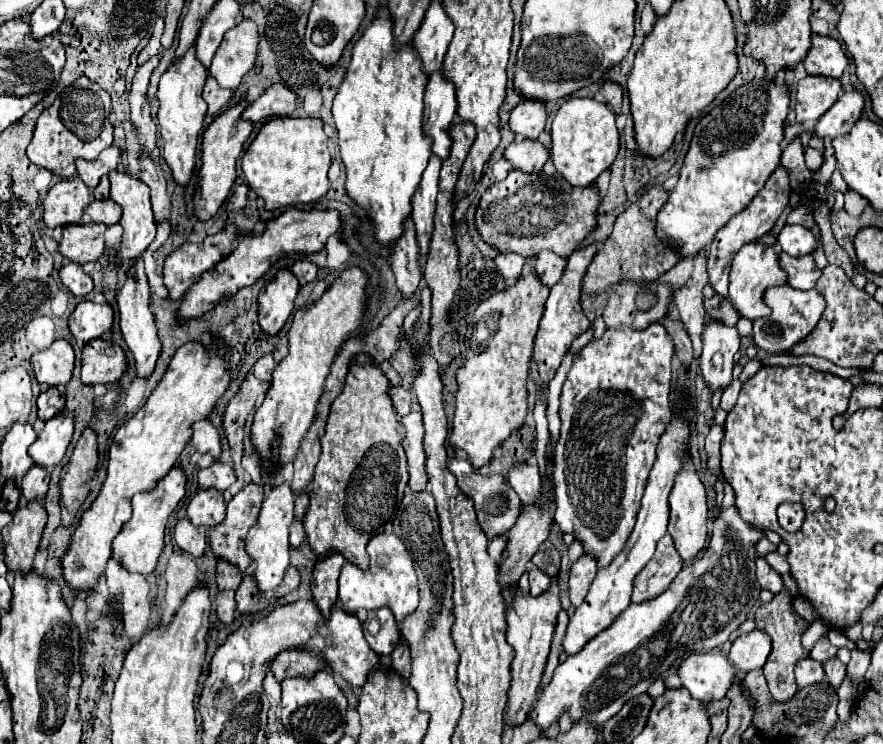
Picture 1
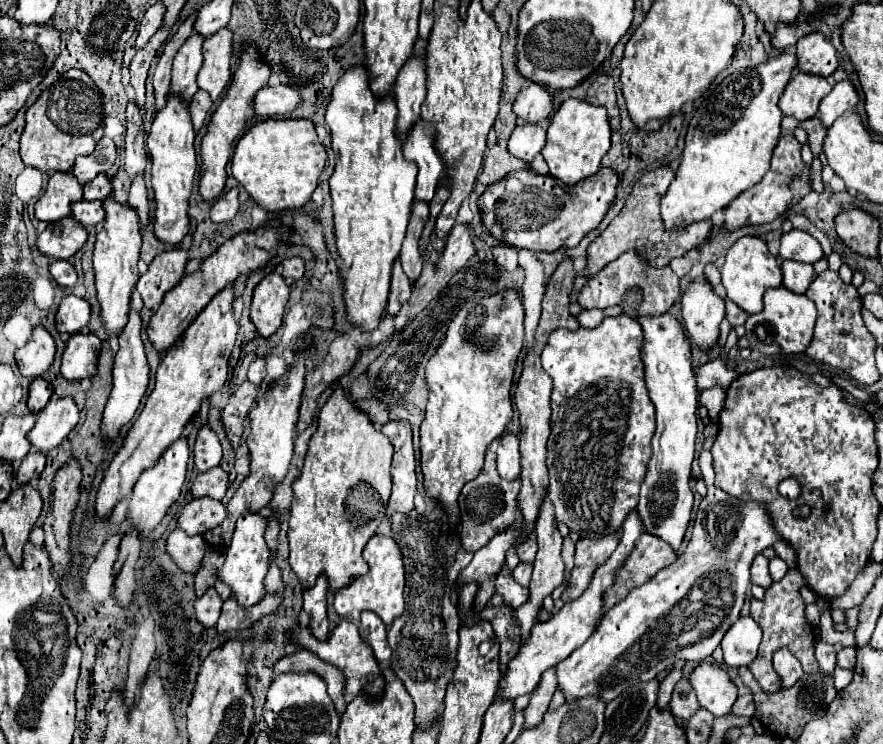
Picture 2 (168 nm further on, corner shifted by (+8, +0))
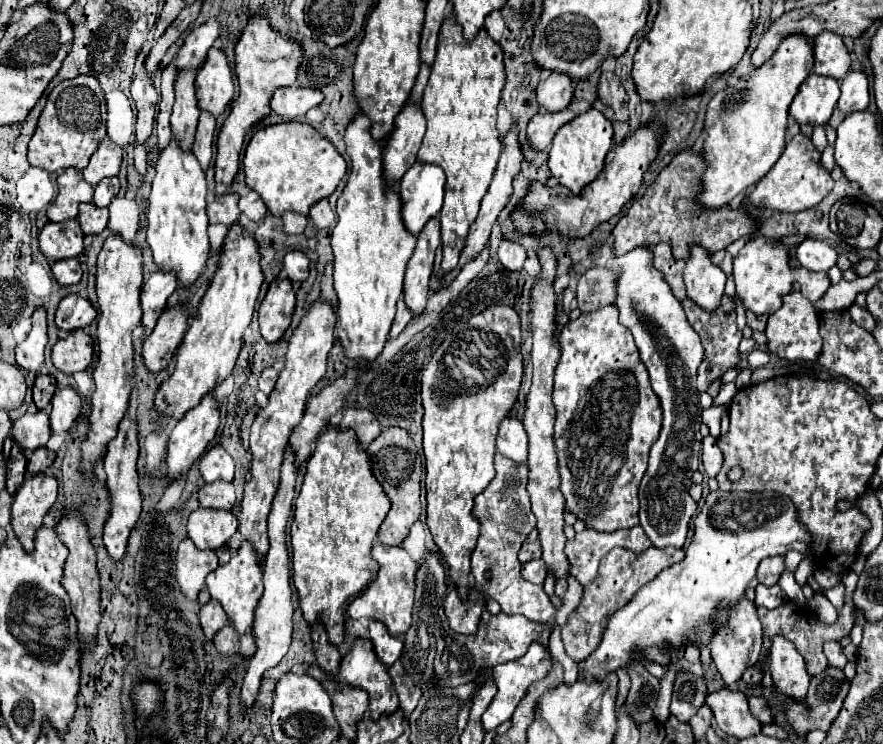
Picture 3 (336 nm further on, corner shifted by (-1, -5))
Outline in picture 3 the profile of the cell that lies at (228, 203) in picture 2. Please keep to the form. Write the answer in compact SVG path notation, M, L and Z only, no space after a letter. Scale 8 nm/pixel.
M224 194L218 196L214 202L210 202L206 206L206 216L210 220L210 224L226 224L232 226L234 222L238 222L240 210L238 210L238 194Z

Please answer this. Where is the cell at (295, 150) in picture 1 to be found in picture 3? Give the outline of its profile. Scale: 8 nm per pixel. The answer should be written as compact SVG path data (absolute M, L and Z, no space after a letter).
M282 122L258 130L246 146L244 174L248 188L256 190L270 214L282 216L292 210L308 214L310 206L330 194L346 174L346 160L330 140L306 122Z

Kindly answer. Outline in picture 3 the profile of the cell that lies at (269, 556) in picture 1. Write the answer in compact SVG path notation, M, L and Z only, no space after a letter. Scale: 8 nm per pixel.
M244 542L240 550L230 558L226 566L218 566L214 572L206 576L206 588L214 600L218 600L228 616L228 622L234 626L238 634L246 634L252 628L254 608L262 596L262 564L258 564L258 556L250 542Z

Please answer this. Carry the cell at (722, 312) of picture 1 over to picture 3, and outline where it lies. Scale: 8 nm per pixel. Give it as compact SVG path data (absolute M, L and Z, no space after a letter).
M746 312L746 318L748 318L748 326L752 328L752 330L760 330L760 332L764 332L764 328L766 328L766 318L768 318L768 314L762 314L762 316L756 316L754 312Z

